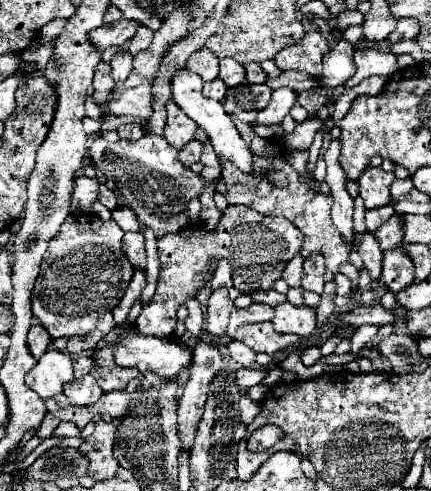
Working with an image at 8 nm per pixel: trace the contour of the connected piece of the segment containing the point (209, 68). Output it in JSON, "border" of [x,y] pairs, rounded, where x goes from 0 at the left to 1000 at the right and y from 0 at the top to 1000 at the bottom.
{"border":[[[469,96],[436,116],[432,141],[464,153],[473,165],[492,165],[506,157],[506,116],[483,96]]]}

